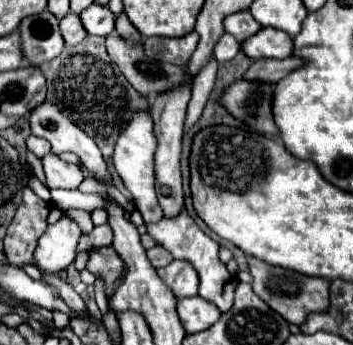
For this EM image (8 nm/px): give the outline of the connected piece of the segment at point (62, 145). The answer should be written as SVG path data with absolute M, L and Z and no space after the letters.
M41 104L31 114L31 132L51 142L55 154L73 152L79 156L81 164L99 180L111 182L111 172L97 148L95 140L89 138L81 128L71 124L57 106Z

